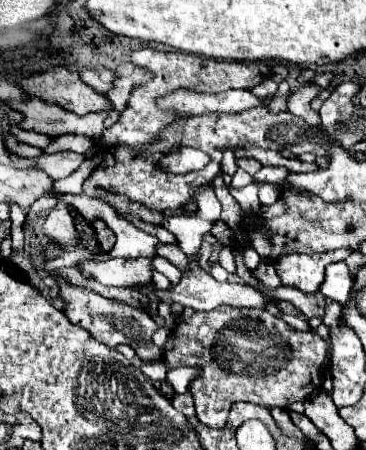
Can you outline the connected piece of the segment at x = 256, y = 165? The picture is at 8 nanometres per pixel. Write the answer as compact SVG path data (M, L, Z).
M236 158L236 166L246 170L248 174L256 174L262 168L262 164L258 160L254 160L254 158Z

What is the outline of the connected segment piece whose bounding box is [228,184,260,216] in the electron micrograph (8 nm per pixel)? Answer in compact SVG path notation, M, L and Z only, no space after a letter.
M248 184L240 190L234 190L232 186L228 186L230 194L238 200L238 204L242 206L242 210L248 214L248 216L254 216L258 214L258 190L260 186L258 184Z

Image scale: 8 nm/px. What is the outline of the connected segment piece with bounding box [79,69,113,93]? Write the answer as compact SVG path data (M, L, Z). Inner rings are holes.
M84 70L79 74L82 80L92 86L97 92L107 93L113 87L112 82L102 82L99 73L94 70Z

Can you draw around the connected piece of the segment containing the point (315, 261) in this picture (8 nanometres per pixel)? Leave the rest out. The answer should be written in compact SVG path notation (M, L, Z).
M336 250L336 252L324 252L324 254L290 254L282 256L274 262L274 268L282 280L284 286L298 288L306 294L314 294L320 290L324 282L324 268L330 262L340 262L348 258L348 250Z

